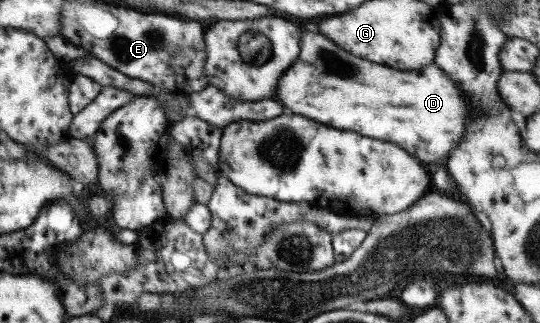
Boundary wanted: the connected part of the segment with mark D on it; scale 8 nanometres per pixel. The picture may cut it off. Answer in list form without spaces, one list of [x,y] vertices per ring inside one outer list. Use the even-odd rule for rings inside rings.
[[[305,32],[305,42],[301,42],[301,50],[296,58],[297,60],[293,60],[293,64],[281,74],[277,82],[277,90],[273,96],[275,101],[289,108],[293,114],[311,118],[331,128],[391,141],[405,149],[409,156],[413,156],[421,164],[447,156],[462,137],[467,120],[472,117],[464,92],[433,62],[424,66],[423,70],[399,72],[384,64],[375,64],[360,56],[351,56],[350,52],[339,48],[321,34],[311,32]]]

